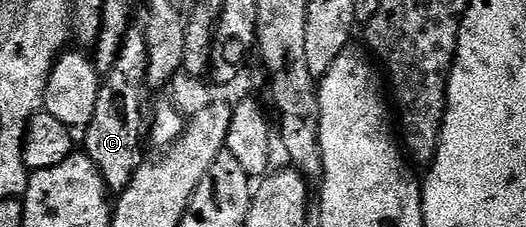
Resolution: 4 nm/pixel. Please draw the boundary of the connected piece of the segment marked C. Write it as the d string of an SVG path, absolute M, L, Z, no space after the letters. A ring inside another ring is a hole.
M130 28L124 34L124 39L118 52L118 60L114 60L114 68L103 75L98 104L94 108L94 116L83 131L83 153L94 160L102 180L109 191L125 190L134 180L136 169L139 168L140 155L140 97L146 91L148 80L148 45L143 29Z

